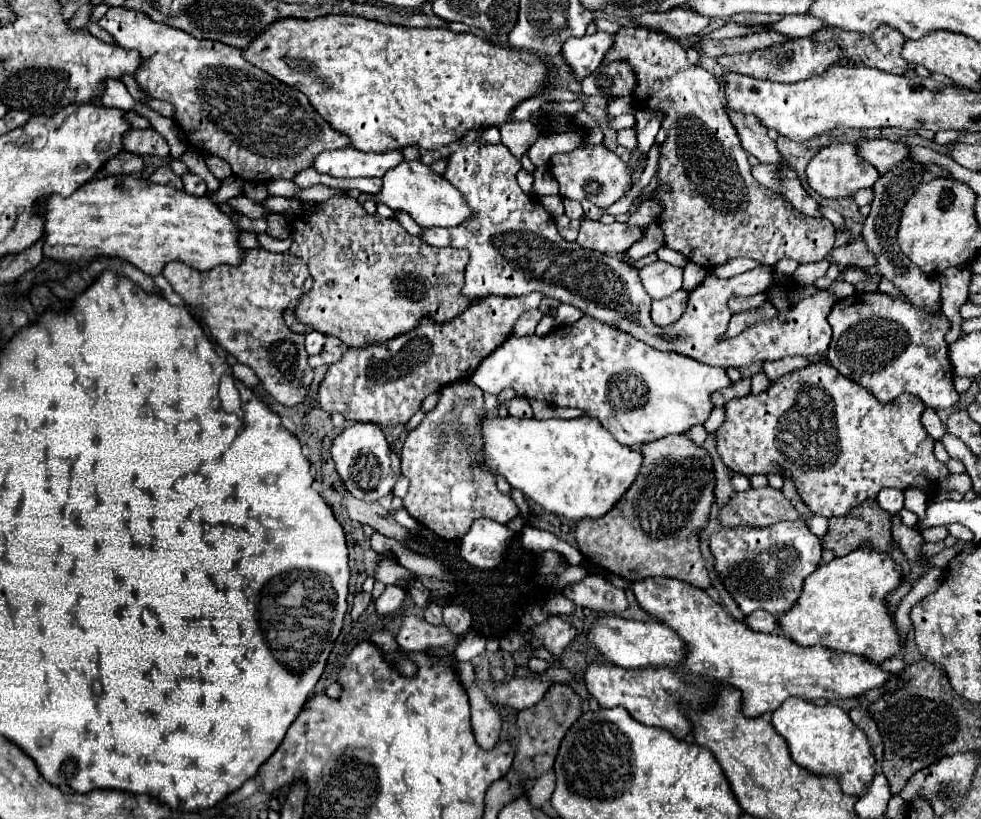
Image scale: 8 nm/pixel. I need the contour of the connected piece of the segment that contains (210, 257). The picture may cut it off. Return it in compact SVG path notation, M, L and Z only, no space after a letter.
M97 176L87 184L79 186L71 196L63 198L51 194L45 202L45 246L43 252L55 260L71 262L77 266L87 266L93 256L117 256L131 262L141 272L149 276L161 274L167 262L183 262L195 270L211 270L221 264L237 266L243 260L243 246L239 244L241 228L237 222L221 212L209 196L193 196L185 190L175 190L173 186L161 186L133 176Z

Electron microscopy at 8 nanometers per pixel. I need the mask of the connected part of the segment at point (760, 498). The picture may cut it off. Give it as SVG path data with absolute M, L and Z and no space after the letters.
M771 486L763 488L749 488L745 492L739 492L731 498L731 502L721 512L721 526L725 528L737 528L737 526L771 526L783 520L797 520L797 510L789 504L789 500L783 496L781 490L773 490Z

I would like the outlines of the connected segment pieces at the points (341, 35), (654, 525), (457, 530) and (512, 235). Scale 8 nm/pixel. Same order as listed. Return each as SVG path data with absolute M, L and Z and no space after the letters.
M319 16L315 20L279 20L279 24L271 24L259 40L251 42L251 48L243 50L243 56L255 64L257 68L269 72L277 80L299 88L305 96L309 96L311 106L341 134L347 134L351 140L351 146L361 150L361 152L389 152L389 150L403 150L405 146L421 146L427 150L437 150L441 146L447 146L451 142L461 140L469 130L475 128L491 128L491 126L501 126L505 122L511 122L511 112L517 108L519 102L529 100L533 96L541 96L543 88L547 86L547 66L537 54L525 52L525 50L513 50L513 48L501 48L493 46L491 40L475 36L471 32L457 34L447 28L405 28L405 26L391 26L391 24L381 24L375 20L367 18L357 18L357 16Z
M685 434L665 436L641 446L643 468L623 500L601 518L585 518L575 528L579 552L597 568L627 582L669 576L697 588L709 588L711 578L699 550L699 534L707 526L715 502L715 472L711 456Z
M459 380L455 384L447 384L447 388L441 390L437 406L425 414L421 424L415 430L411 430L403 442L401 468L403 476L409 478L409 492L403 498L403 504L417 522L425 524L429 530L433 530L437 536L445 540L461 538L471 528L471 524L483 516L499 524L507 524L509 520L519 516L519 508L513 502L513 498L509 494L499 492L495 476L479 466L483 462L483 434L479 426L483 418L483 390L475 388L471 380Z
M471 142L471 144L459 144L459 148L451 154L451 158L447 160L447 172L445 178L467 198L467 202L471 204L471 210L475 212L475 220L467 220L467 224L461 224L459 228L427 228L423 230L421 238L427 240L427 244L433 246L453 246L453 248L465 248L469 250L471 258L465 270L465 286L463 286L463 296L467 298L483 298L483 296L523 296L527 292L543 292L549 298L555 298L559 302L571 304L581 308L585 314L611 324L613 328L621 328L623 332L635 336L637 340L651 344L657 350L665 350L665 352L677 352L689 358L695 358L697 362L709 364L709 366L721 366L721 368L745 368L751 366L753 362L767 362L767 360L779 360L785 356L815 356L815 354L825 354L831 342L831 326L827 322L827 314L831 312L831 308L837 302L837 296L833 290L819 290L813 296L807 296L795 304L789 306L787 312L779 312L775 318L763 320L763 322L755 322L749 328L745 328L739 336L733 338L725 338L727 332L727 324L733 316L733 312L729 310L729 300L731 298L749 298L753 294L765 292L768 285L773 282L771 268L763 266L749 270L745 274L733 276L733 278L719 278L713 274L707 274L703 284L699 288L695 288L689 294L689 302L687 302L687 310L683 312L683 316L669 324L669 326L657 326L653 324L649 310L651 310L651 298L645 296L647 292L643 292L643 286L639 284L639 276L637 276L637 268L631 264L625 264L613 256L601 254L601 252L591 252L585 248L579 248L577 242L567 242L559 236L557 228L555 228L554 219L545 212L545 208L541 206L539 200L527 196L517 180L515 174L519 172L521 162L517 162L511 152L503 146L485 146L479 142Z

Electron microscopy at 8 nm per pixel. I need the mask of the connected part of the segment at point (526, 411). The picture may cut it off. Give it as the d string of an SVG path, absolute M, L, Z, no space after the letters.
M513 398L509 402L505 402L507 410L509 410L509 416L519 416L519 418L531 418L533 412L531 412L531 406L529 406L529 400L527 398Z

